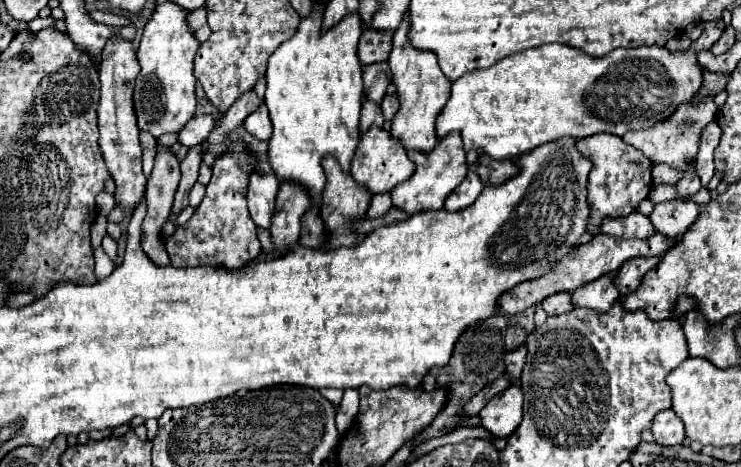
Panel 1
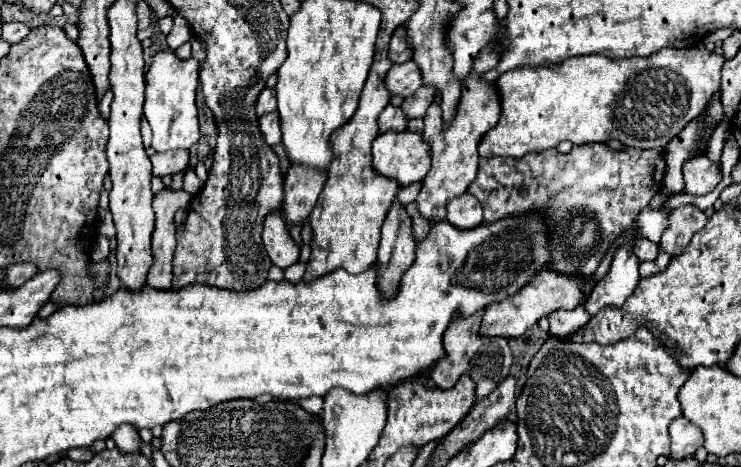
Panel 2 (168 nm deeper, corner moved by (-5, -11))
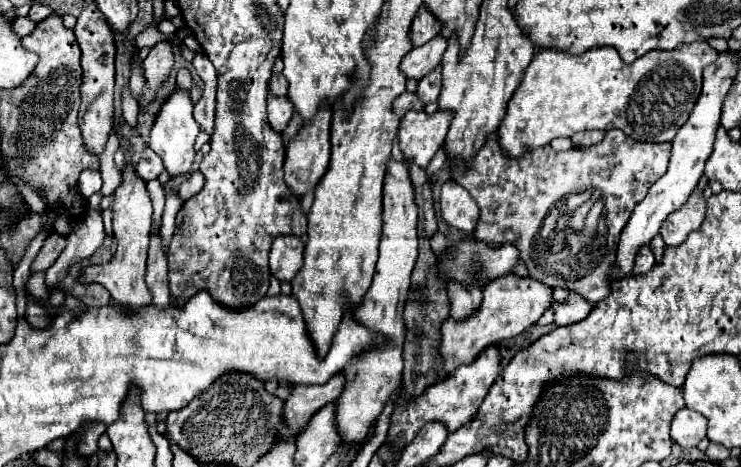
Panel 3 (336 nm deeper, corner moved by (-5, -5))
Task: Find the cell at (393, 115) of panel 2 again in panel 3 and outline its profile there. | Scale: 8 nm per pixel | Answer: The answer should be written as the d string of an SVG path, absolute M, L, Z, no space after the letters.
M403 92L393 104L393 110L399 118L403 118L403 114L407 114L409 110L423 110L423 108L425 108L425 102L417 98L417 94L409 94L409 92Z

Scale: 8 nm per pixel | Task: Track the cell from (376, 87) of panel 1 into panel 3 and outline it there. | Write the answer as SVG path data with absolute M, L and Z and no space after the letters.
M437 36L433 40L429 40L423 46L417 46L415 50L411 50L401 64L401 70L415 80L421 80L425 74L429 74L435 66L441 64L443 52L447 48L447 40L445 36Z

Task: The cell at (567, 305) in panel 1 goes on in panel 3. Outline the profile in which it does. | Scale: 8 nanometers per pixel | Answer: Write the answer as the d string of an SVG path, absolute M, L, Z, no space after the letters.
M569 294L563 302L555 302L551 308L555 310L555 326L581 322L591 312L591 304L585 302L579 294Z

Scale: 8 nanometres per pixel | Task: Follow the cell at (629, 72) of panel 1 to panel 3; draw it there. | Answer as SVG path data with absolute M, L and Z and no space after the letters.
M693 42L679 46L677 50L651 50L637 58L633 64L625 64L613 48L591 48L585 54L573 56L559 50L539 50L523 72L523 82L507 104L507 114L499 126L499 144L509 156L519 158L527 150L547 146L553 138L573 136L583 130L611 130L619 128L637 142L671 142L677 130L687 122L699 92L701 72L705 66L717 60L717 52L707 42Z

